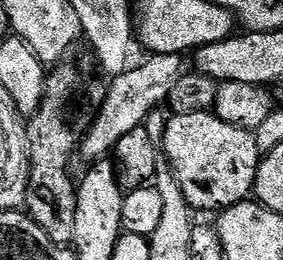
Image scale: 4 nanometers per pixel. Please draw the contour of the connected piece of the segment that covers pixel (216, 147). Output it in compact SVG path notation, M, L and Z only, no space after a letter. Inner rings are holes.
M211 110L173 114L171 118L166 123L166 144L189 204L216 213L245 202L253 194L262 158L255 134L222 121Z

